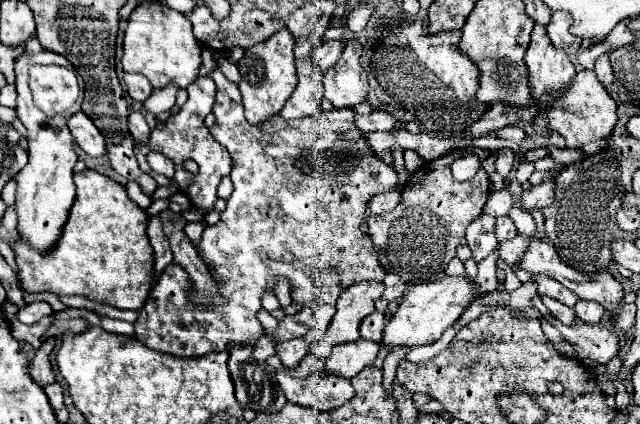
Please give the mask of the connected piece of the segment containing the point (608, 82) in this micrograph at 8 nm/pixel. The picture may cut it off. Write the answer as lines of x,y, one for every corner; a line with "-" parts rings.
604,52
598,60
596,60
596,76
598,80
602,82
602,86
608,90
608,92
614,92
614,84
616,84
616,76
614,76
614,70
612,70
612,64
610,64
610,52

